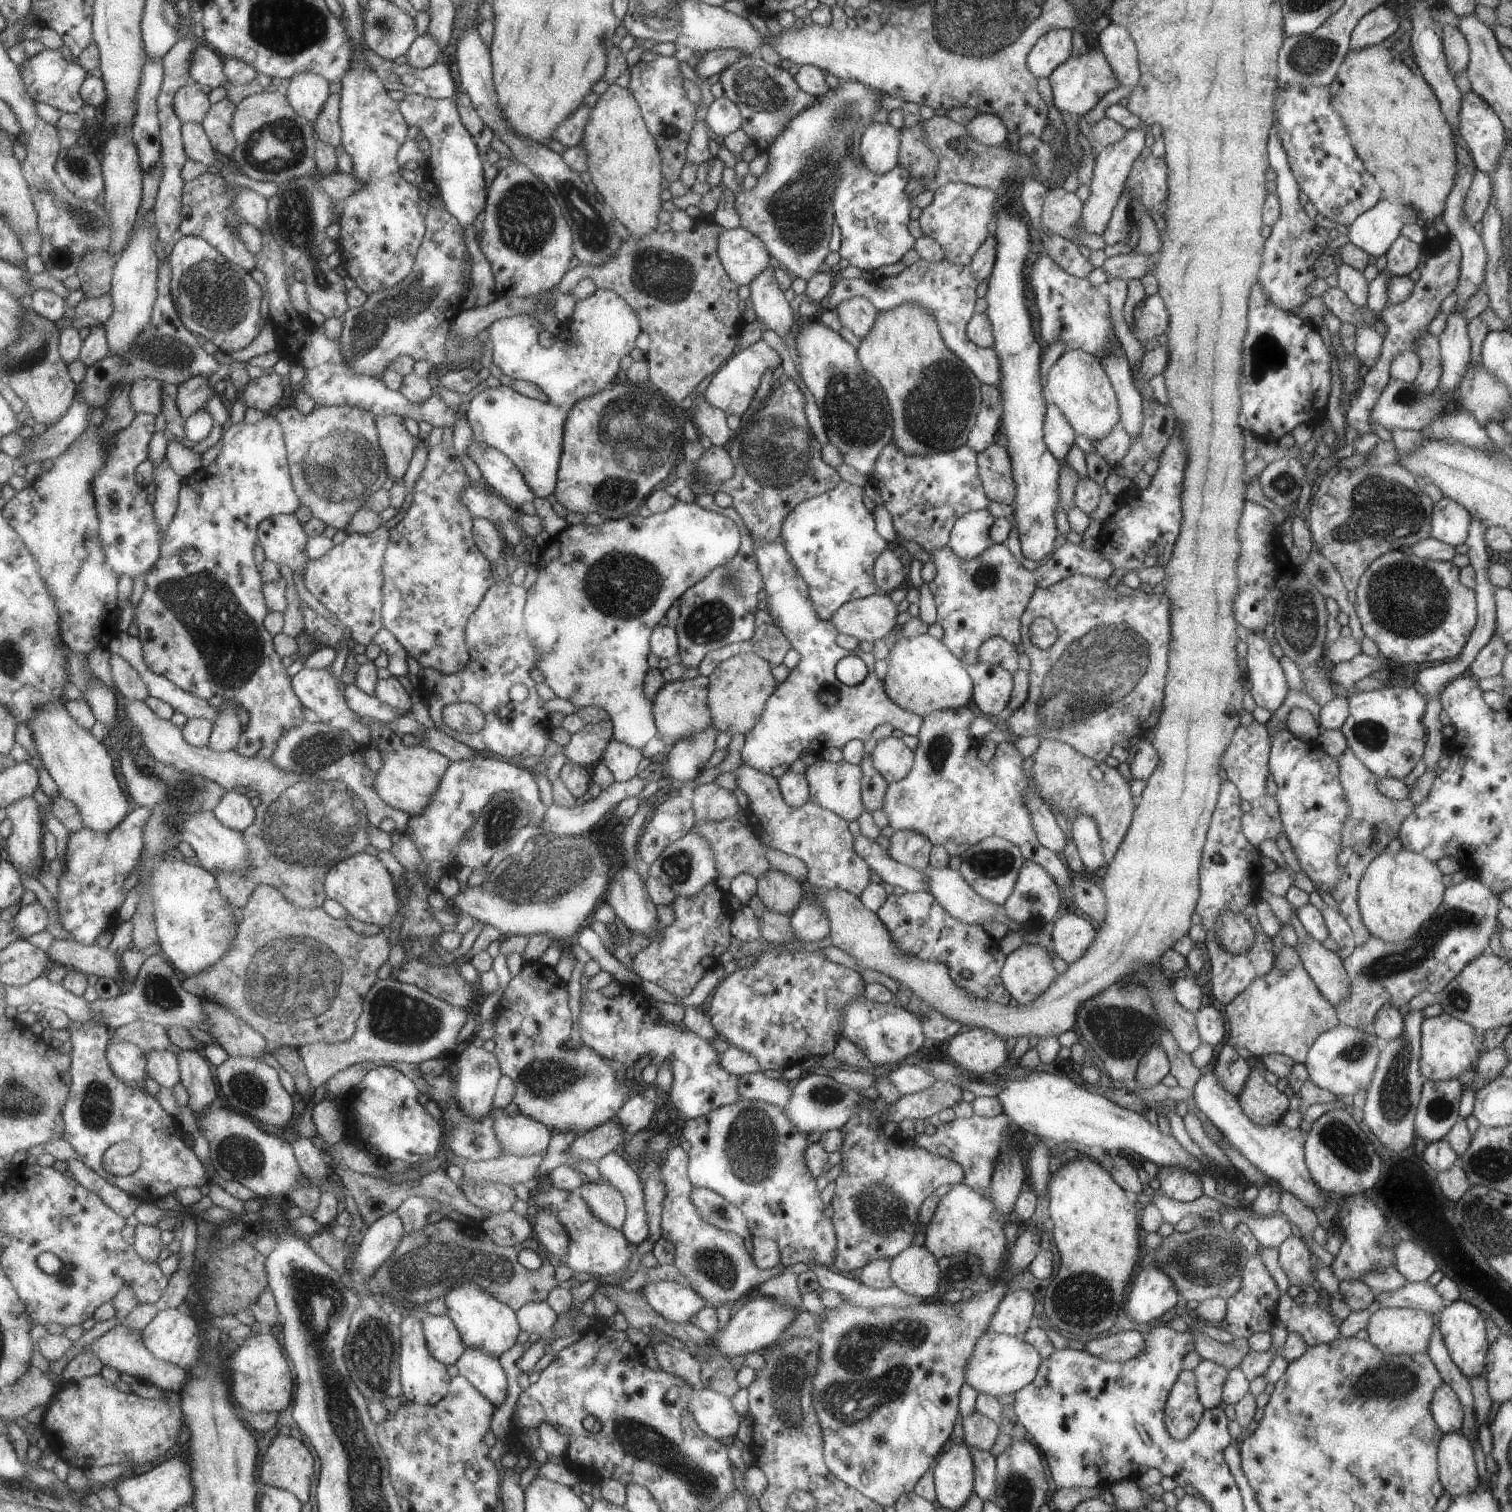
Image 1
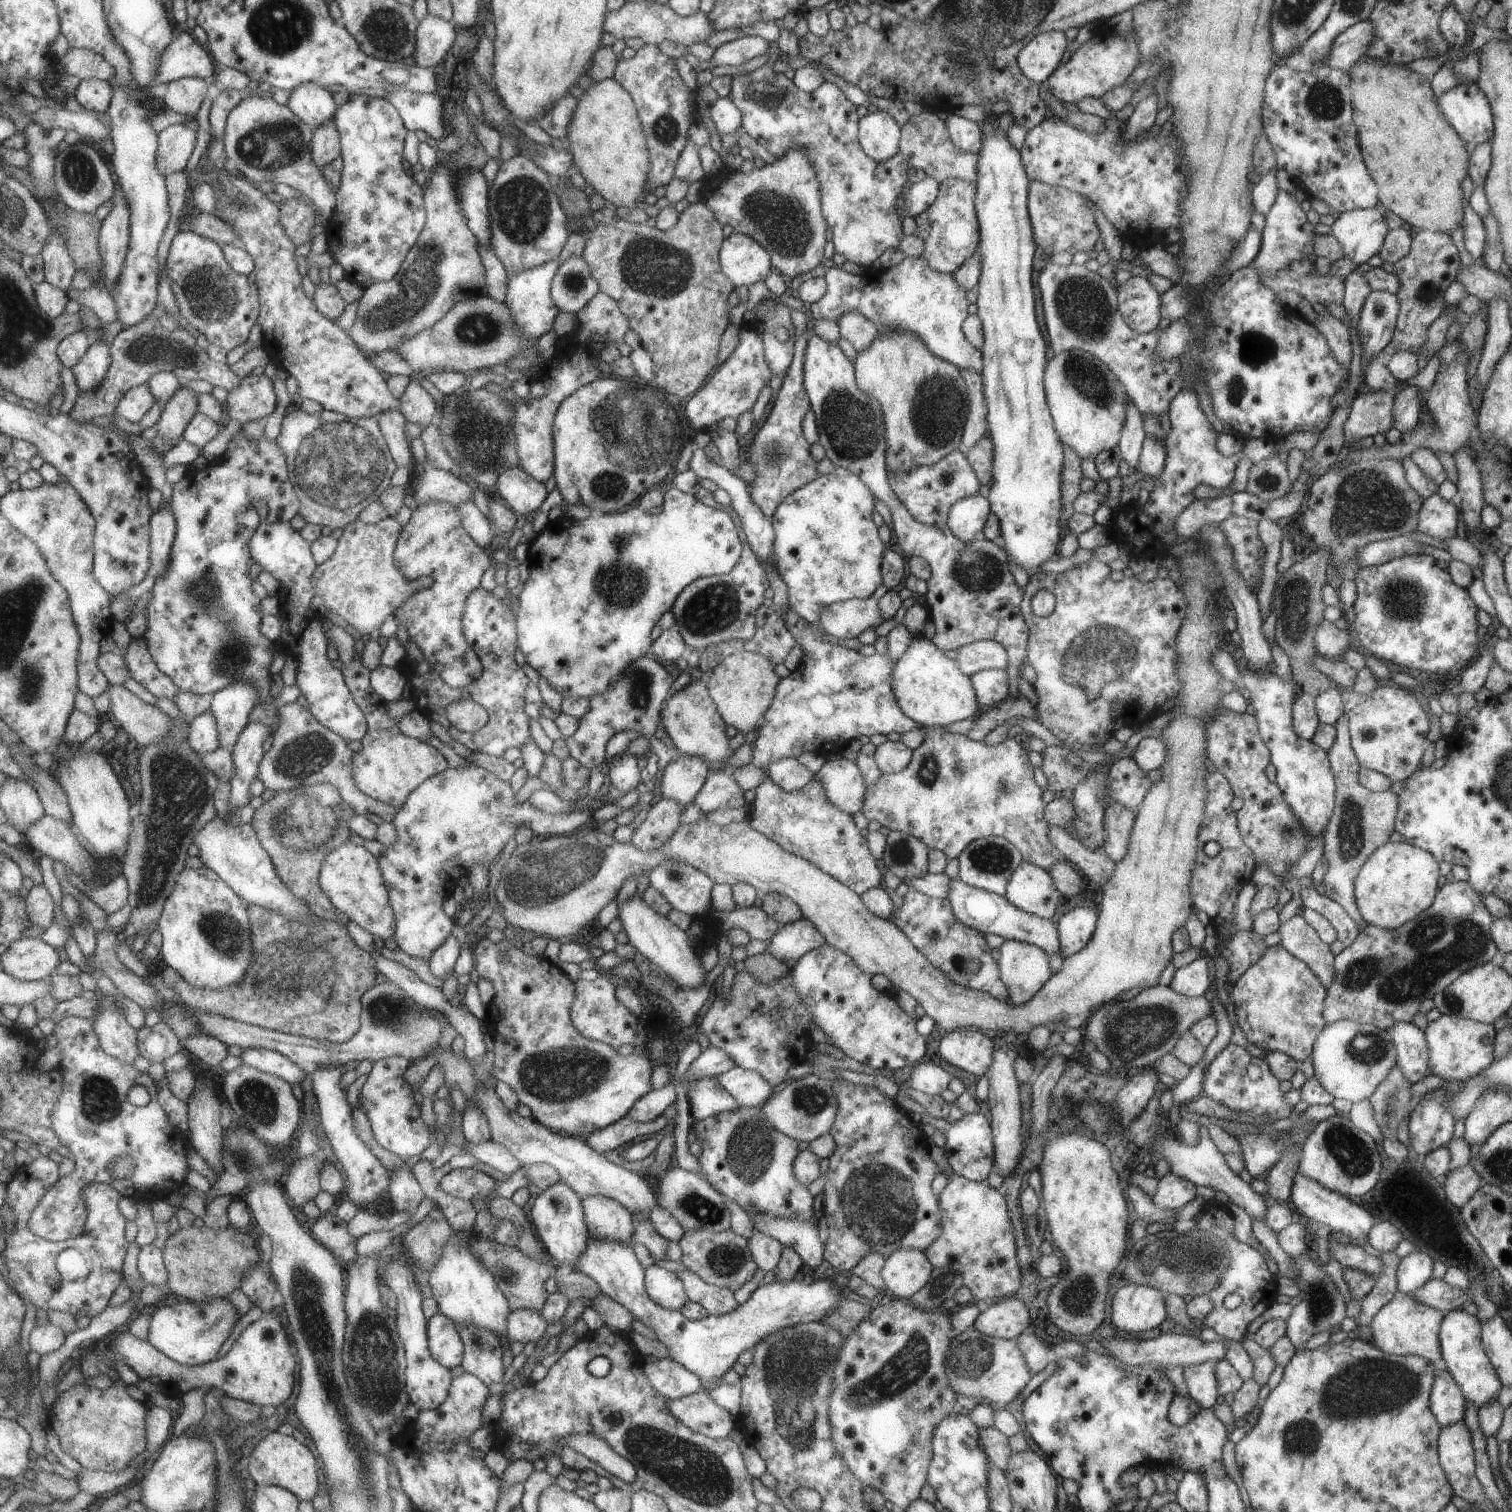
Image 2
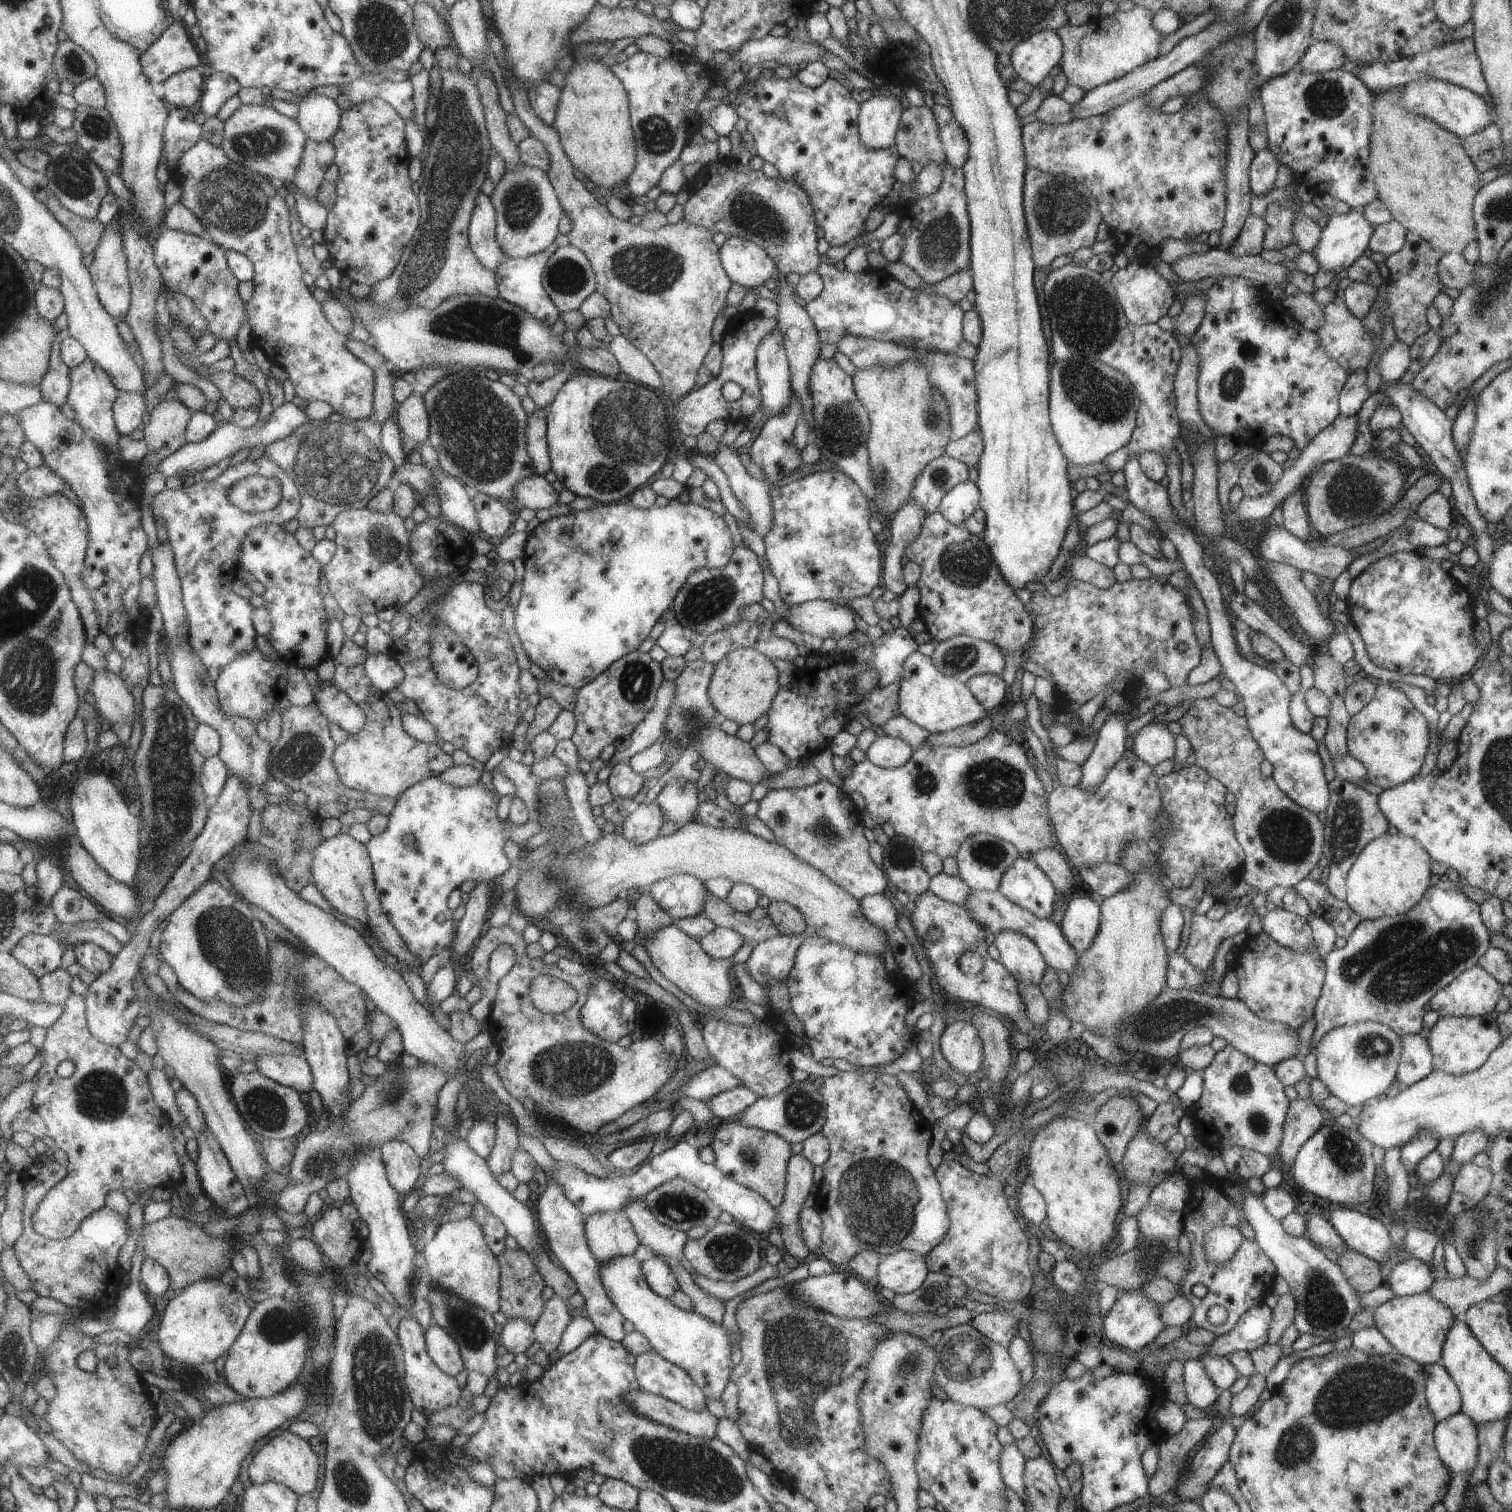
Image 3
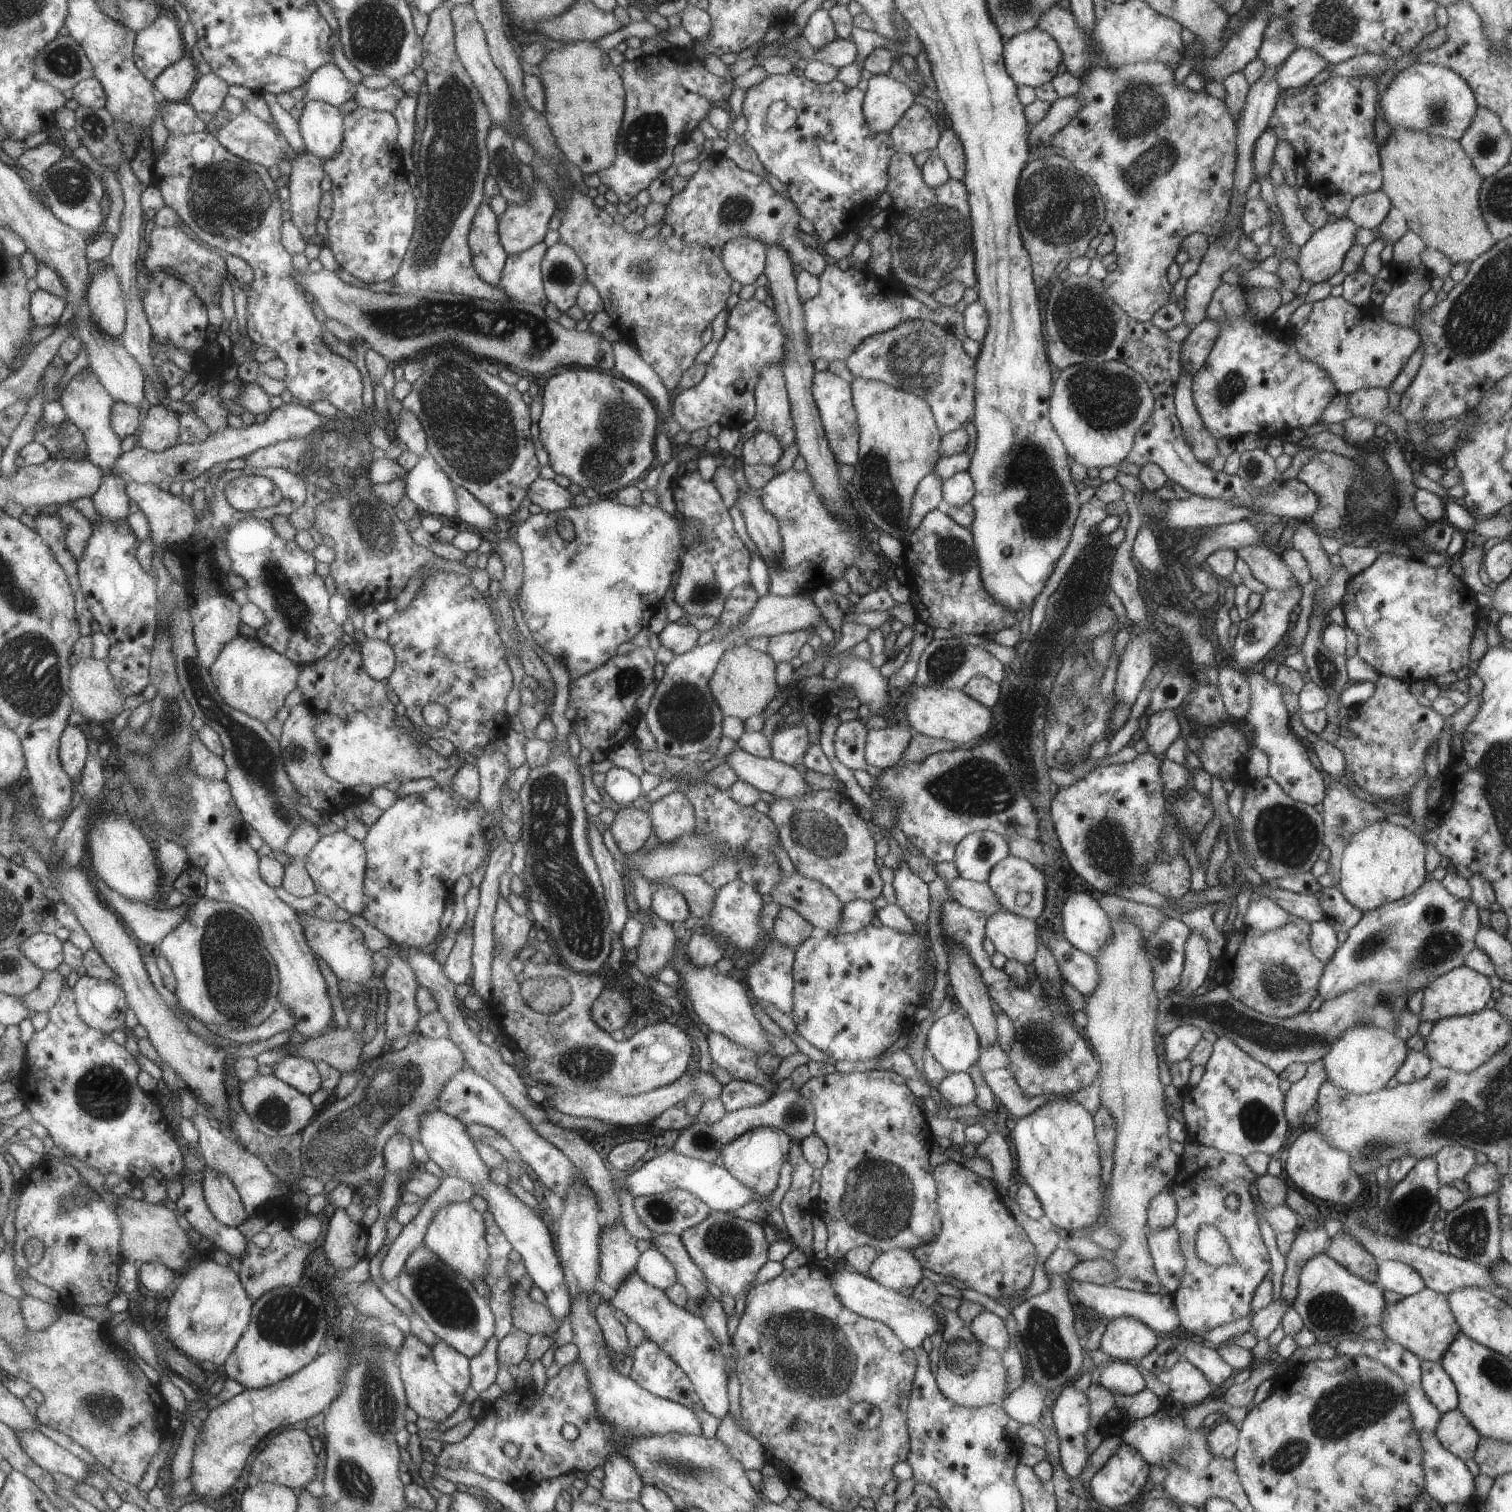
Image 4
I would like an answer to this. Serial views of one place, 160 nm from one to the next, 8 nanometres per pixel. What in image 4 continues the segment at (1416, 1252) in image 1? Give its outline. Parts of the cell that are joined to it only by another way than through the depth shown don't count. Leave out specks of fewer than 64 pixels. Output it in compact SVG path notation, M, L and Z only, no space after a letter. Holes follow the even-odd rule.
M1378 1261L1378 1285L1383 1290L1392 1290L1409 1296L1425 1288L1422 1276L1411 1265L1399 1261Z

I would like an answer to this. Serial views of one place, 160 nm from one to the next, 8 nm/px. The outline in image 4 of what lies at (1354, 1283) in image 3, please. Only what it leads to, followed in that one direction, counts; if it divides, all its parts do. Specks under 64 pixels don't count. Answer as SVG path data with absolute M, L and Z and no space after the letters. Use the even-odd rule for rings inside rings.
M1339 1229L1325 1249L1337 1264L1368 1283L1378 1284L1378 1260L1369 1254L1352 1236Z

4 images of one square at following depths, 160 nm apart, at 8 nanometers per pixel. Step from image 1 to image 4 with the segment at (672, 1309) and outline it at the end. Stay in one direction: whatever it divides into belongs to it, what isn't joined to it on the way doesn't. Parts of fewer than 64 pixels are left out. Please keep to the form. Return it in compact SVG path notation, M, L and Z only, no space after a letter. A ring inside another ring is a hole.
M658 1250L641 1252L634 1271L647 1283L664 1291L676 1283L673 1265Z

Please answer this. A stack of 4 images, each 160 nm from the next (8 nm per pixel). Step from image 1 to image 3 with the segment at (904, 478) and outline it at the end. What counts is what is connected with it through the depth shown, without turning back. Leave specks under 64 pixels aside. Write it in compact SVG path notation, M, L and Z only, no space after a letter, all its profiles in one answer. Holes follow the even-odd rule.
M947 455L930 460L915 477L908 501L921 507L925 516L934 513L946 492L967 481L967 468Z

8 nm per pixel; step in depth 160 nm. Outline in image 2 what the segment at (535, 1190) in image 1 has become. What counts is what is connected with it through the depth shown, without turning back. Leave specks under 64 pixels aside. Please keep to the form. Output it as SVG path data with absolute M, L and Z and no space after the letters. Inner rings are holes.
M588 1234L586 1245L572 1271L591 1277L603 1295L618 1302L628 1310L634 1320L653 1330L657 1340L666 1346L672 1361L692 1372L700 1382L721 1379L724 1372L743 1351L751 1350L766 1336L778 1330L809 1321L819 1321L842 1297L832 1280L815 1275L811 1284L773 1281L760 1283L749 1298L731 1312L690 1321L680 1311L670 1311L657 1306L646 1295L644 1269L639 1265L632 1245L611 1239L598 1239Z

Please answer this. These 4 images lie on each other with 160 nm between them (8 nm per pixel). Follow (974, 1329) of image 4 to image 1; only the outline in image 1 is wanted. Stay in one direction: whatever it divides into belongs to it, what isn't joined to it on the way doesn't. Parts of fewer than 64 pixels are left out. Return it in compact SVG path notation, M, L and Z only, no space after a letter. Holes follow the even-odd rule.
M1025 1289L1008 1291L990 1318L988 1330L1021 1338L1034 1317L1034 1296Z

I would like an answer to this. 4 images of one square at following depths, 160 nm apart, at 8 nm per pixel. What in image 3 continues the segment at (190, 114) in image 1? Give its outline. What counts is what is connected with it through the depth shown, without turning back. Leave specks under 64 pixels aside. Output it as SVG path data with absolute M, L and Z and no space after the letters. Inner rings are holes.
M194 68L168 78L163 86L165 100L177 108L187 109L203 98L206 82L200 68Z

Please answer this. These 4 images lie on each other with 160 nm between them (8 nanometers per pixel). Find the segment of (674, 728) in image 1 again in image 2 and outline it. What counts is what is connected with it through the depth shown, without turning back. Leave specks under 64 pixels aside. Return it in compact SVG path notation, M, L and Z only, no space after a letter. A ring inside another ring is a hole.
M701 674L698 679L691 679L680 690L673 691L665 699L665 706L660 710L660 724L667 736L681 755L695 755L707 764L721 762L732 757L728 738L724 730L727 727L716 711L716 706L708 695L706 687L708 676Z

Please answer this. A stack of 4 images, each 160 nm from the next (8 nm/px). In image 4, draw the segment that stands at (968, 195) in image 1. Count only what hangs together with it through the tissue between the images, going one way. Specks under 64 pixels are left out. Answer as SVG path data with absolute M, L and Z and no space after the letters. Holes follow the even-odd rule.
M897 152L889 159L887 176L886 191L891 195L892 203L883 228L887 229L890 236L890 272L893 274L893 280L903 288L915 286L927 294L953 281L959 281L964 288L972 288L976 292L972 226L968 196L962 181L949 178L941 186L929 188L923 182L920 169L913 163L913 157Z

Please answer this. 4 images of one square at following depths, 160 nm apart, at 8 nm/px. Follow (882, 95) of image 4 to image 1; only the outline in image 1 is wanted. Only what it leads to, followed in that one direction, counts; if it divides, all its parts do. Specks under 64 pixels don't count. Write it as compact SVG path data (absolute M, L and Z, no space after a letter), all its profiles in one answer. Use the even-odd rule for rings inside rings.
M889 123L869 125L859 138L859 155L873 174L882 175L898 164L899 131Z

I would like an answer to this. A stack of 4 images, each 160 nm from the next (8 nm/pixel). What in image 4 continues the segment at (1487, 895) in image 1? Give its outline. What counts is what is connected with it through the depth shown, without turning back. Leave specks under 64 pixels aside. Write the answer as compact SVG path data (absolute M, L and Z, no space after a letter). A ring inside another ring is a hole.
M1435 879L1425 881L1417 890L1399 900L1385 903L1372 911L1365 911L1362 917L1347 931L1343 944L1324 962L1324 969L1318 978L1317 994L1325 1001L1337 998L1358 984L1397 980L1403 984L1407 994L1405 1009L1396 1016L1394 1032L1397 1038L1406 1041L1417 1032L1420 1018L1408 1009L1409 998L1418 998L1422 990L1434 979L1450 970L1464 965L1464 958L1476 946L1475 935L1480 922L1477 907L1467 899L1460 899L1445 890Z

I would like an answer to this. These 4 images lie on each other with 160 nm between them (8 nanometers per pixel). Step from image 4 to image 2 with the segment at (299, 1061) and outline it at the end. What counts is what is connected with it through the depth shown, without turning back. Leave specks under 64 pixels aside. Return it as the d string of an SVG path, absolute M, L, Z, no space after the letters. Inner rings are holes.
M246 1048L242 1050L239 1058L248 1065L259 1070L279 1075L292 1085L302 1084L304 1072L288 1056L266 1048Z

